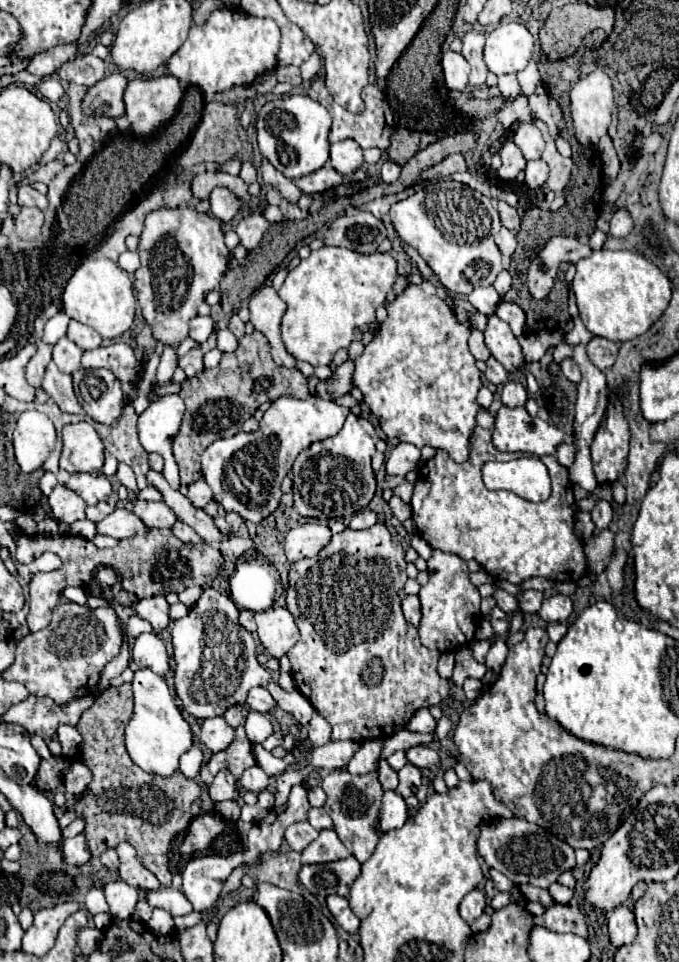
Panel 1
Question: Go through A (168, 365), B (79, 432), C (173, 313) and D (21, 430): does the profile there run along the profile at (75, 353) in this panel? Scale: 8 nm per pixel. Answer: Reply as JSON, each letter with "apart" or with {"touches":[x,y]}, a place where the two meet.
{"A":"apart","B":"apart","C":"apart","D":"apart"}

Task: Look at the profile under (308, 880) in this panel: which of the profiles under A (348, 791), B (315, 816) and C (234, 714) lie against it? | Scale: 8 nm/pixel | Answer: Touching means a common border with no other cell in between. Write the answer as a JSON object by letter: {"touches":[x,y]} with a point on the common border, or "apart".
{"A":{"touches":[356,858]},"B":"apart","C":"apart"}

